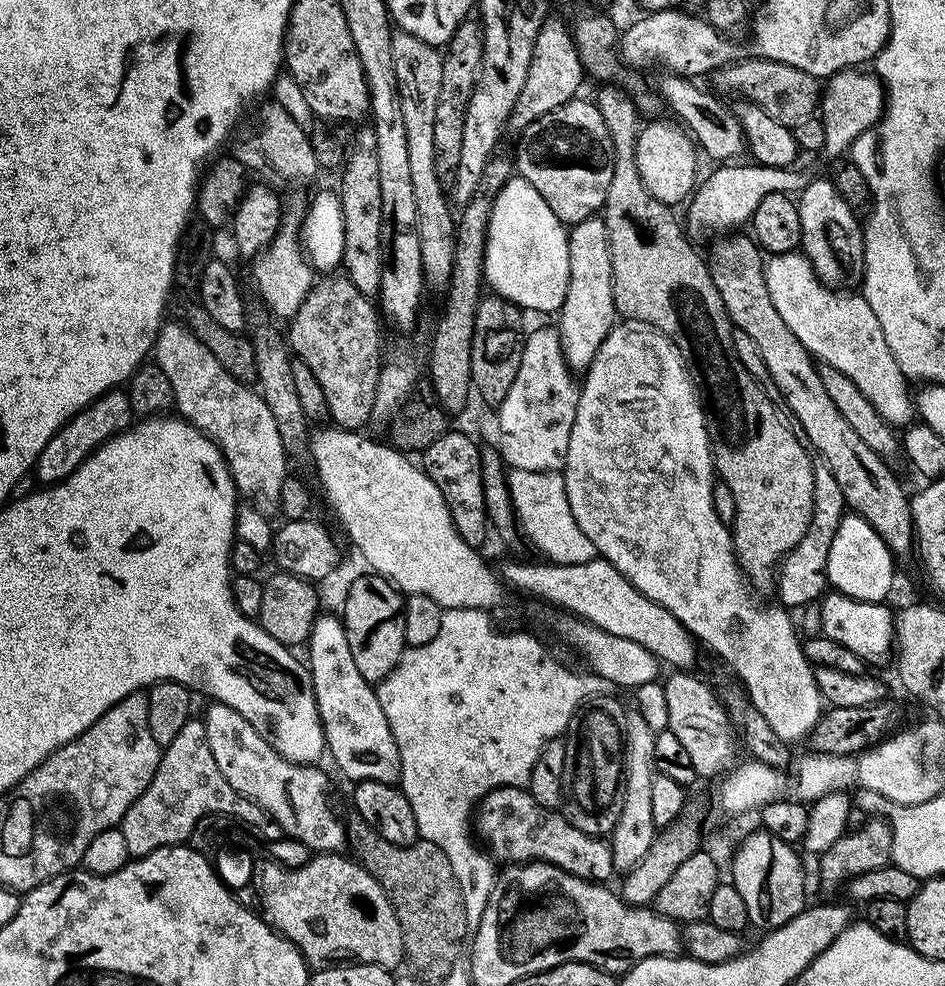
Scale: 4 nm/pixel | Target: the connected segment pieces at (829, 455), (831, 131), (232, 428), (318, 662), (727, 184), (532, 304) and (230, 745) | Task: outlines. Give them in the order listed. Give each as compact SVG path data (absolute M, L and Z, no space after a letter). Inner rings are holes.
M728 234L717 239L720 241L713 246L710 255L714 286L718 286L718 294L722 294L722 306L726 306L726 314L732 320L733 328L746 330L754 346L758 346L758 354L762 354L762 362L766 362L767 379L772 380L773 386L780 391L779 399L782 404L784 399L783 407L792 411L791 419L798 428L800 423L799 431L807 447L823 464L830 466L830 474L834 474L838 486L842 486L845 505L855 515L870 522L872 529L880 535L882 542L886 542L893 554L911 553L914 548L914 529L909 493L904 493L899 478L888 469L889 461L874 454L874 450L870 450L870 446L858 438L850 422L842 418L838 406L834 406L822 382L817 361L808 353L806 346L794 338L790 326L782 322L774 302L770 300L761 249L751 235L736 235L740 234Z
M844 69L829 77L821 91L818 117L824 128L824 144L819 159L841 159L850 149L851 143L866 130L879 123L884 115L886 93L878 76L866 74L864 70ZM844 153L844 155L842 155Z
M165 321L156 336L152 351L154 363L169 379L172 388L172 399L177 413L196 428L202 430L224 452L232 480L237 491L246 499L251 507L265 514L272 514L280 507L280 491L283 482L290 476L288 463L290 457L282 446L282 434L278 434L278 422L274 414L270 414L270 406L266 406L263 396L255 387L241 382L230 371L226 371L216 356L202 344L201 340L192 333L181 321Z
M317 615L312 633L308 635L306 667L312 677L320 724L324 727L327 755L332 755L341 774L351 782L373 780L399 785L402 758L390 722L386 714L382 714L382 702L378 702L375 687L368 684L358 666L354 666L343 619L339 615L324 615Z
M755 162L748 163L748 166L743 164L722 164L716 169L704 182L703 180L697 185L689 199L688 212L686 218L684 217L684 224L688 234L691 237L702 236L708 232L720 232L722 234L730 232L744 223L749 223L752 219L754 210L757 209L758 202L766 196L766 194L774 192L786 192L799 194L804 191L804 188L810 181L818 178L817 172L812 170L803 170L802 165L796 164L791 168L774 168L766 167L764 164L757 164Z
M513 178L498 194L494 202L494 210L490 214L490 226L486 238L486 254L484 255L484 278L495 295L506 298L522 310L532 312L559 313L566 298L566 286L570 282L570 250L568 249L569 229L546 206L542 194L530 186L530 182Z
M215 702L207 706L202 713L206 738L210 742L210 754L214 754L214 762L218 762L218 770L222 770L226 782L230 782L238 794L262 806L262 810L278 822L289 841L297 840L313 848L311 851L316 854L343 853L348 844L346 824L328 805L328 776L320 766L295 764L282 758L238 710Z

